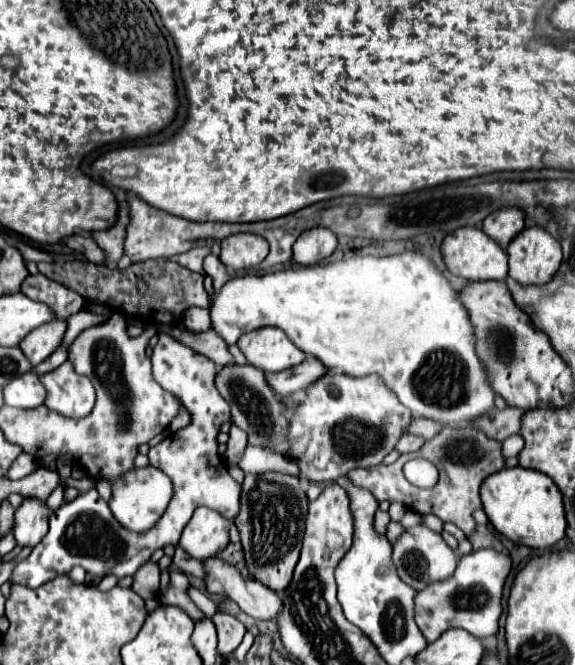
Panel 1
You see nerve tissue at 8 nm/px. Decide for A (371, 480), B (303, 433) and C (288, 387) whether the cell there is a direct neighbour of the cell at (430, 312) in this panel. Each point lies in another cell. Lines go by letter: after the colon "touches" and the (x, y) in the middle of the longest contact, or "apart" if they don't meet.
A: touches (455, 425)
B: touches (383, 382)
C: touches (320, 361)

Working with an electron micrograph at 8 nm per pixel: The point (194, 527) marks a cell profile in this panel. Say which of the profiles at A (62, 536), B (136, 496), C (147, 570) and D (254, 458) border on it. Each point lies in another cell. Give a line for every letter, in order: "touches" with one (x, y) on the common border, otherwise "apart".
A: touches (209, 508)
B: apart
C: apart
D: apart

